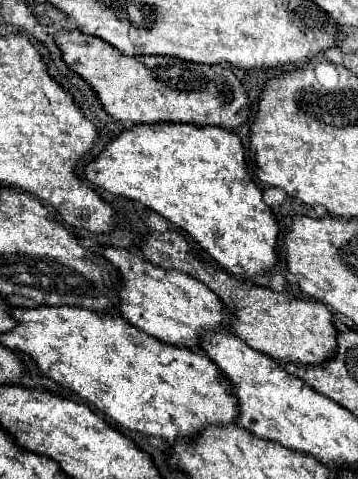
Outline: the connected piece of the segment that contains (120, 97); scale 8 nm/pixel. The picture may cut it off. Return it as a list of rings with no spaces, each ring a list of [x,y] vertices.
[[[77,29],[57,33],[55,41],[67,65],[93,85],[105,111],[119,121],[135,125],[169,121],[235,129],[251,115],[251,99],[229,67],[199,65],[155,55],[123,55],[107,41]]]

